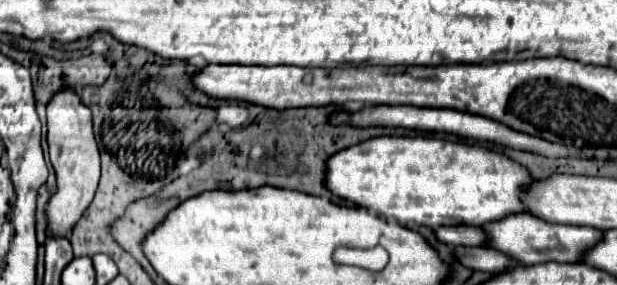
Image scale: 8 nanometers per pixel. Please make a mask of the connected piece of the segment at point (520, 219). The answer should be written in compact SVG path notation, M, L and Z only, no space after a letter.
M512 214L504 220L490 222L484 226L488 234L488 248L500 250L508 256L514 256L520 264L544 264L544 262L580 262L580 250L584 246L592 246L596 238L600 238L600 230L590 226L568 226L544 222L540 218L532 218L532 214Z

